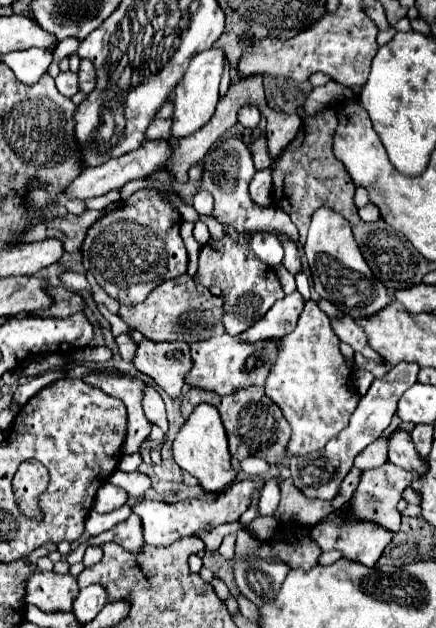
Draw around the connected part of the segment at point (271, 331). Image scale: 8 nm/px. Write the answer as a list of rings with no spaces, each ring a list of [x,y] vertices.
[[[296,290],[284,296],[280,302],[276,302],[276,306],[272,306],[272,310],[268,310],[268,314],[260,322],[256,322],[248,332],[244,332],[240,340],[256,342],[264,338],[284,338],[296,328],[302,308],[304,308],[304,298]]]

